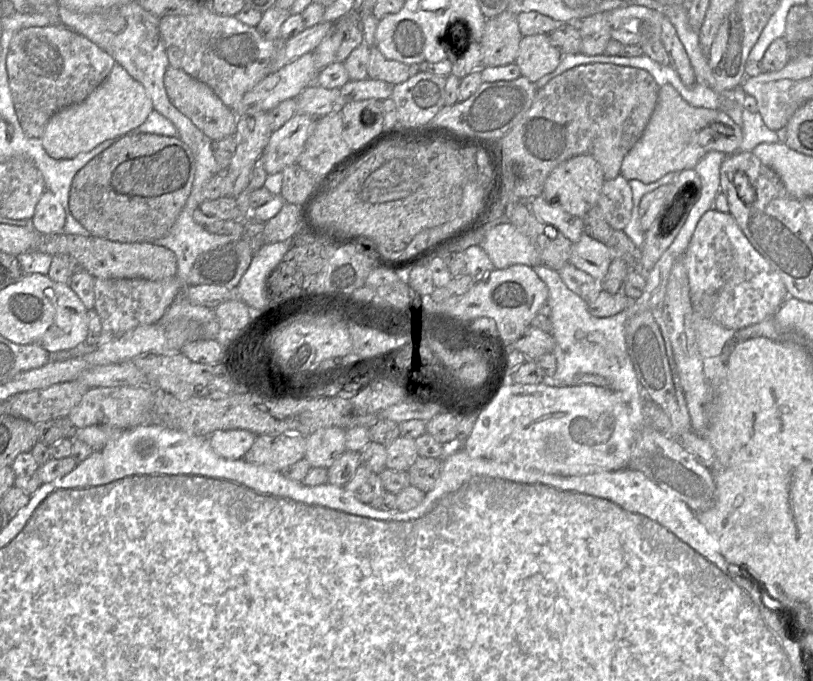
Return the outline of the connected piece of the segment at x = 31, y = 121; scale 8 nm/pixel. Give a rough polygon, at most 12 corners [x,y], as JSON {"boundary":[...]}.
{"boundary":[[62,24],[17,31],[6,68],[24,133],[106,79],[110,54]]}

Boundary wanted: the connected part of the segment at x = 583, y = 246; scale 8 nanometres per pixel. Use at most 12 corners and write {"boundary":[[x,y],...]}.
{"boundary":[[584,232],[569,262],[602,282],[613,253]]}

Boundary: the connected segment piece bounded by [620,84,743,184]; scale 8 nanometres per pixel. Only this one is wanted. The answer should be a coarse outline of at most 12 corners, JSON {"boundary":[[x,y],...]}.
{"boundary":[[671,84],[622,161],[649,184],[739,152],[725,112],[692,106]]}

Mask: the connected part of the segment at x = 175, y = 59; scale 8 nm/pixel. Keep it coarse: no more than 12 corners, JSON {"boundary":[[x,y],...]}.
{"boundary":[[211,7],[159,19],[169,65],[231,110],[277,42]]}

